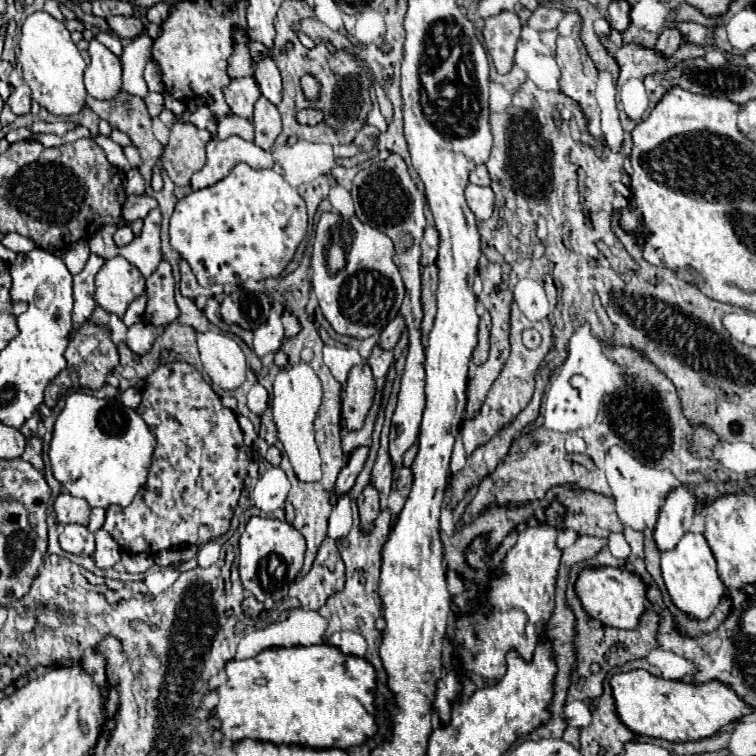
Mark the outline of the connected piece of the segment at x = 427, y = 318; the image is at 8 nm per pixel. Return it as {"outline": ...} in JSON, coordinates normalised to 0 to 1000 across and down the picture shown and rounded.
{"outline":[[[577,351],[561,353],[558,356],[558,451],[566,448],[566,440],[571,435],[574,427],[574,417],[577,417],[577,377],[579,377],[579,358]]]}

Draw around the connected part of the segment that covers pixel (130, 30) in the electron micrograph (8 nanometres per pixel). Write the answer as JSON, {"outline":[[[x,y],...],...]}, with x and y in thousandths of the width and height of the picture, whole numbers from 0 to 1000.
{"outline":[[[143,22],[140,28],[159,52],[175,52],[190,41],[190,33],[180,22]]]}

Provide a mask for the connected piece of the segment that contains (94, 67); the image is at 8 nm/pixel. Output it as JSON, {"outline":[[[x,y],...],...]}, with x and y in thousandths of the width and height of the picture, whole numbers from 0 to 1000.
{"outline":[[[130,52],[119,54],[116,70],[122,81],[111,94],[114,120],[127,131],[148,131],[159,120],[161,89],[156,75],[143,62],[138,62]]]}

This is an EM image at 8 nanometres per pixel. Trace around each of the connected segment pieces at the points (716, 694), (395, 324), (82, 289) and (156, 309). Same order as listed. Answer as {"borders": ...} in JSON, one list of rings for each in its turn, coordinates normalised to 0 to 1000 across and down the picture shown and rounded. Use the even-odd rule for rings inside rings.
{"borders":[[[[841,885],[812,893],[807,909],[817,948],[839,972],[857,972],[894,983],[942,975],[955,959],[963,959],[995,940],[963,906],[952,901],[915,906],[902,901],[881,901],[860,893],[857,888]]],[[[526,417],[519,427],[513,427],[511,433],[508,433],[508,438],[503,440],[503,451],[500,451],[500,459],[503,462],[513,462],[513,464],[519,464],[521,459],[524,459],[524,454],[526,454],[526,448],[529,448],[529,440],[534,438],[534,422]]],[[[119,335],[114,353],[98,366],[98,435],[103,435],[111,425],[116,425],[119,414],[127,406],[124,366],[132,358],[132,353],[138,351],[138,345],[140,345],[138,340]]],[[[212,345],[206,358],[193,369],[196,403],[190,414],[190,425],[204,430],[206,435],[217,435],[230,427],[238,417],[238,409],[230,398],[230,369],[228,353],[222,345]]]]}

